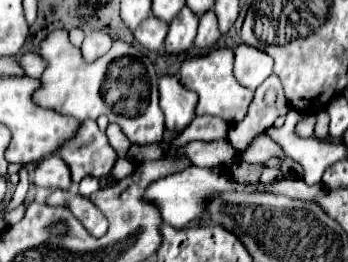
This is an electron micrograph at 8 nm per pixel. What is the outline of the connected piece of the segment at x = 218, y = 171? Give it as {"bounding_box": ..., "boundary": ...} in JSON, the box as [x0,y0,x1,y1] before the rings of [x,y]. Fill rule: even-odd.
{"bounding_box":[146,167,244,229],"boundary":[[[190,167],[190,169],[184,169],[180,173],[174,173],[174,175],[168,175],[168,177],[162,177],[158,181],[154,181],[148,189],[146,189],[146,199],[148,201],[154,201],[162,213],[162,219],[164,223],[176,227],[176,229],[182,229],[186,227],[196,215],[202,215],[204,213],[204,205],[206,201],[214,195],[214,193],[222,193],[222,191],[228,191],[228,189],[244,189],[240,185],[236,185],[226,173],[222,167],[212,167],[212,169],[202,169],[202,167]]]}

